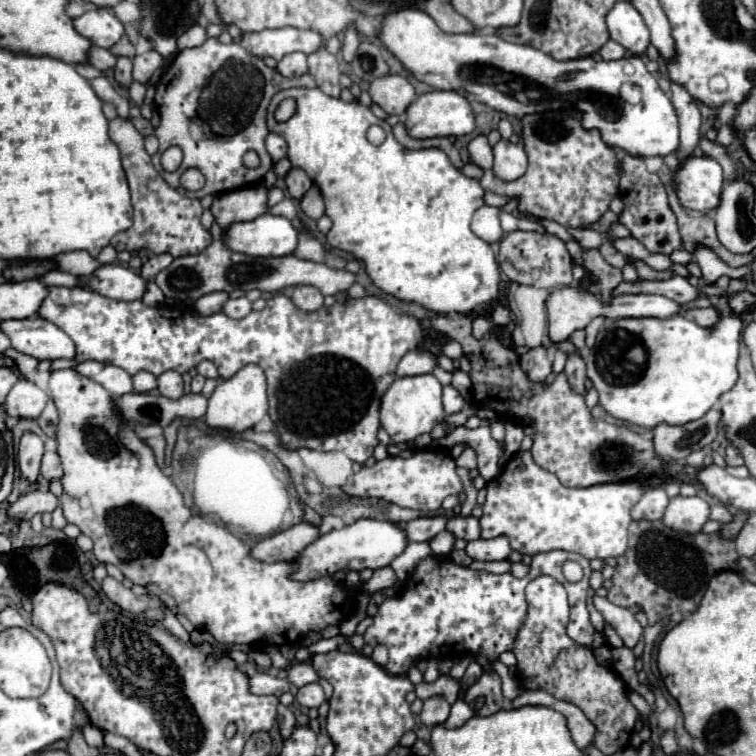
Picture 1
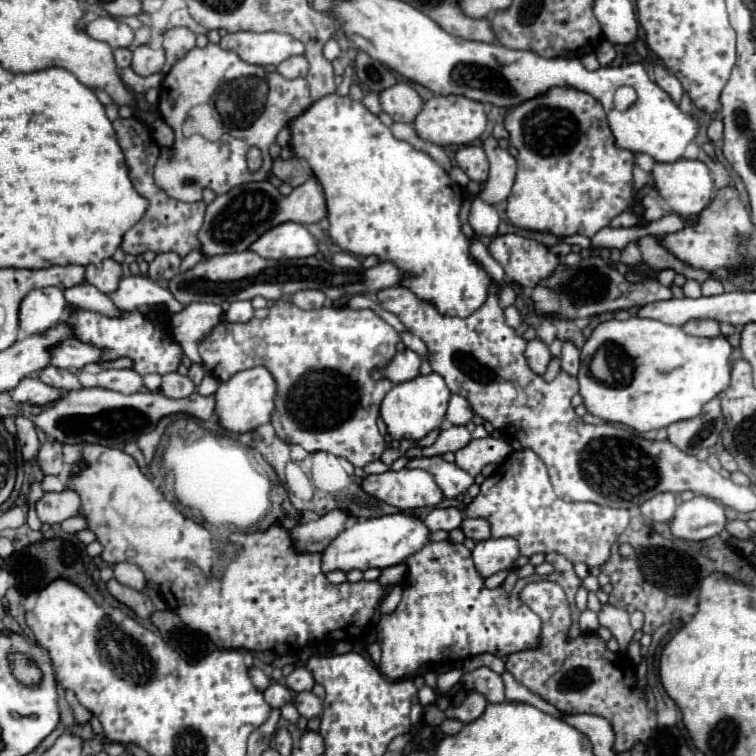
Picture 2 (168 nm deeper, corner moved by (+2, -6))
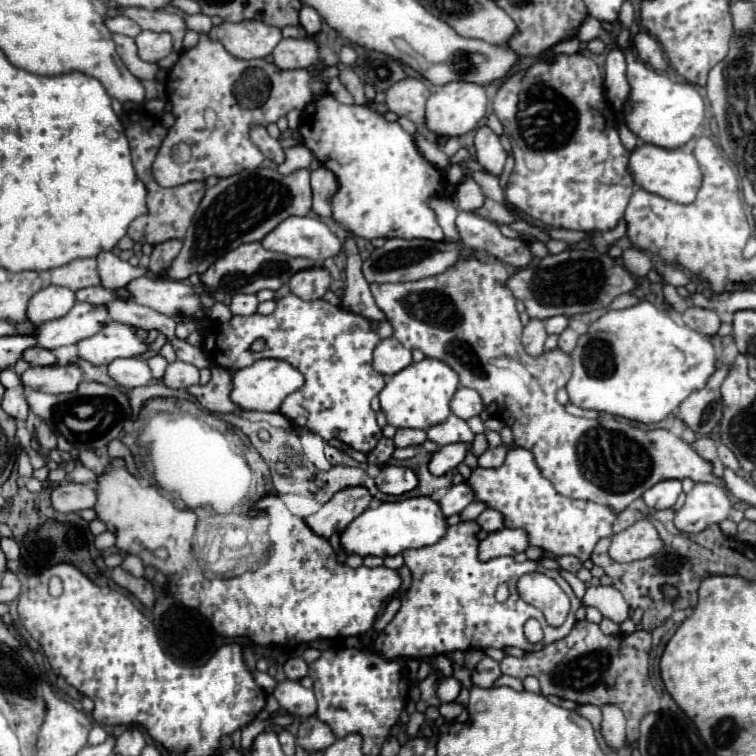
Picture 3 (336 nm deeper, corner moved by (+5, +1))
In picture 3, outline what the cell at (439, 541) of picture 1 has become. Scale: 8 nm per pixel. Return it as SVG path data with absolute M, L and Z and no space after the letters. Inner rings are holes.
M472 502L472 504L468 504L468 506L460 512L460 520L462 520L462 522L472 522L472 520L476 520L478 514L484 512L484 510L486 510L486 506L482 506L482 502Z

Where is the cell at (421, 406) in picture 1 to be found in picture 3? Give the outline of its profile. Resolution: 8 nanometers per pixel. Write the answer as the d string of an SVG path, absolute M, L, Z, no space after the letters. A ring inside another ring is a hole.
M424 358L422 362L412 362L406 370L400 370L386 382L386 386L380 392L380 406L382 406L382 412L390 426L428 430L430 426L436 426L450 416L450 400L452 400L456 388L458 388L458 374L454 374L454 370L450 370L450 366L446 366L444 362L438 362L438 360L432 360L432 358Z

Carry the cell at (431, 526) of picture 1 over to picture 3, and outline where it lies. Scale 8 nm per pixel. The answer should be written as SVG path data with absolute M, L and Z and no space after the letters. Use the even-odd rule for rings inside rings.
M462 482L450 486L450 490L438 500L438 504L442 508L442 514L448 518L452 514L460 514L472 500L474 500L474 492L470 490L468 484Z

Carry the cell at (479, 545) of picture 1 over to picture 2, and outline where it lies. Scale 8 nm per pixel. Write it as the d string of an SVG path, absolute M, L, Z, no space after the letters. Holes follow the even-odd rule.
M491 537L487 541L479 541L473 549L475 567L483 577L509 569L517 557L519 557L519 545L511 537L503 537L503 539Z

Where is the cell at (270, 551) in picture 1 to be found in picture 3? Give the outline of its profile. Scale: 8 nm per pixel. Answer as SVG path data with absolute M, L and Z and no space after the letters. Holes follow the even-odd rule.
M354 486L354 488L340 490L316 514L308 516L306 524L314 534L322 538L330 538L332 526L334 526L334 534L340 534L356 516L364 512L370 500L372 496L368 494L366 488Z

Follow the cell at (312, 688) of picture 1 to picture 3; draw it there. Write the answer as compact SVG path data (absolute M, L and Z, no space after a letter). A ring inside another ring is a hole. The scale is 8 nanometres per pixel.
M284 680L272 690L272 696L292 716L308 718L308 716L316 714L316 696L312 690L304 688L300 682Z

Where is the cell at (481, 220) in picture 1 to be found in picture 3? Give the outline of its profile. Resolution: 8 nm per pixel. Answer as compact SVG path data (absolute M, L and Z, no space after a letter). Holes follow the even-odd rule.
M464 176L464 184L458 186L456 202L462 212L476 212L484 206L484 196L482 196L478 184L470 176Z

